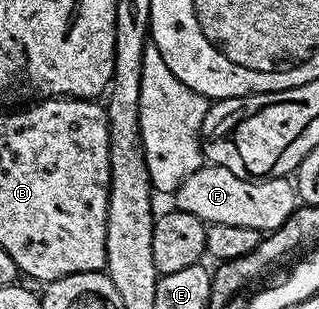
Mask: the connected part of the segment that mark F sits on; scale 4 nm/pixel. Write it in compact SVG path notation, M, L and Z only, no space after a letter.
M211 165L199 167L190 173L190 177L186 177L174 192L175 199L175 210L190 213L206 225L242 225L246 229L258 229L262 233L281 227L298 206L298 196L291 178L253 181L234 177L230 169Z

